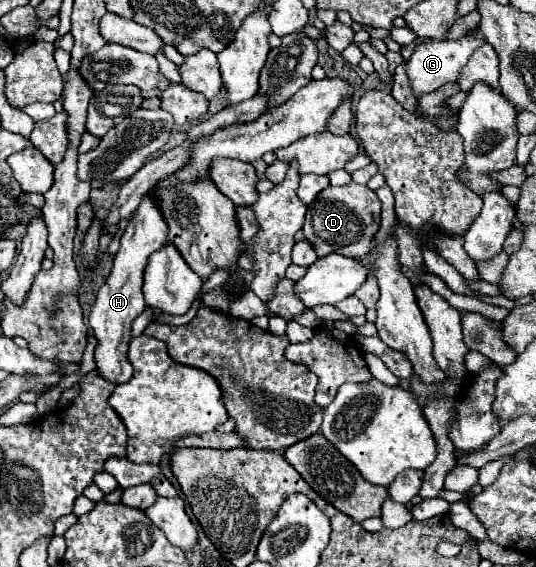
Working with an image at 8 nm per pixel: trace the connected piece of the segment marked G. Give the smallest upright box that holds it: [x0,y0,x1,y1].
[405,36,483,98]

